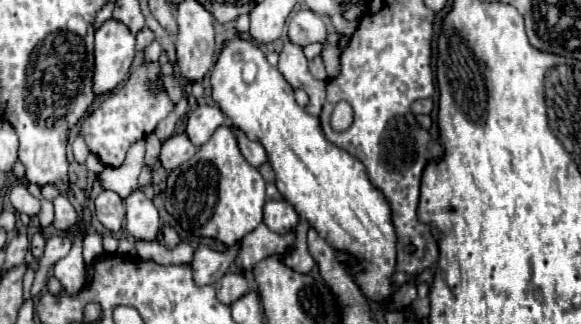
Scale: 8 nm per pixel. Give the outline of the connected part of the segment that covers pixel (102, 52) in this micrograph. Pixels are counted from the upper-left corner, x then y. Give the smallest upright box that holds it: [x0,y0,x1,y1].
[94,18,136,94]

